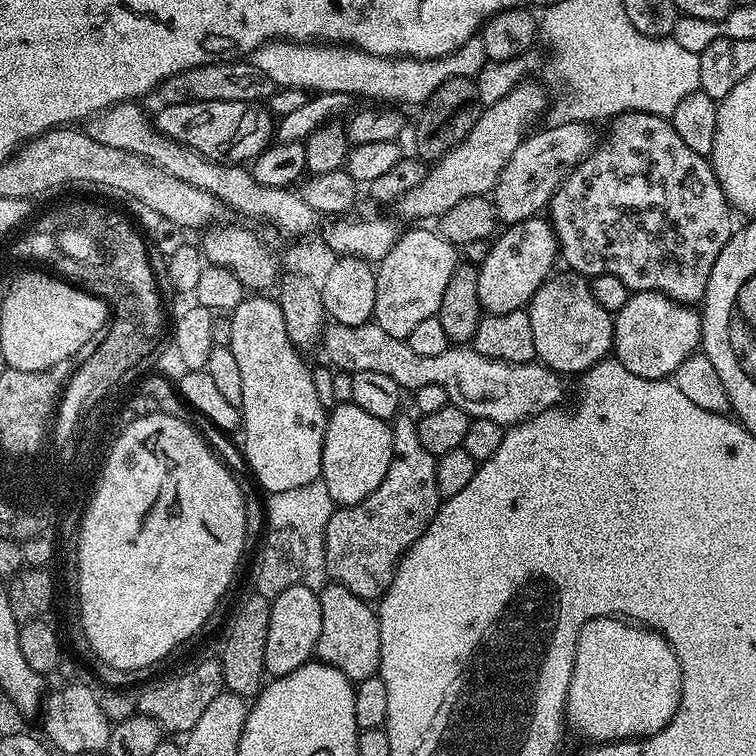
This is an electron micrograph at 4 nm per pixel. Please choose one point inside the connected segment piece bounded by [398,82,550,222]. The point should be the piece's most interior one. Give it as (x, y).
(472, 169)

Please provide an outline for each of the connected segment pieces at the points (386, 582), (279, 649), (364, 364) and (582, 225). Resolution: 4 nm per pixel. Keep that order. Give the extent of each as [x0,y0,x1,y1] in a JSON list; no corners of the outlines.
[[322,415,442,602],[264,582,322,677],[323,322,565,426],[546,112,734,305]]

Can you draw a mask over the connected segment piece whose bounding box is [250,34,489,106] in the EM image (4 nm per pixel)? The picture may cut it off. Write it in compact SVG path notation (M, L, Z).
M483 35L471 36L461 48L454 50L448 56L440 56L436 60L409 60L407 58L393 58L390 56L375 56L369 52L363 52L355 46L341 46L327 42L293 42L290 40L269 40L268 43L251 53L250 62L266 78L276 83L277 89L300 88L307 94L318 92L333 92L334 94L346 94L353 98L370 96L376 102L395 102L400 104L413 104L419 106L427 102L430 94L442 86L442 82L450 82L450 78L475 78L479 76L485 64L489 63L484 45Z

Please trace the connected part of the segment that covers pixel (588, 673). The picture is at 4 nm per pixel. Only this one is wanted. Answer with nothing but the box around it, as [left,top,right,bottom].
[566,616,682,742]

